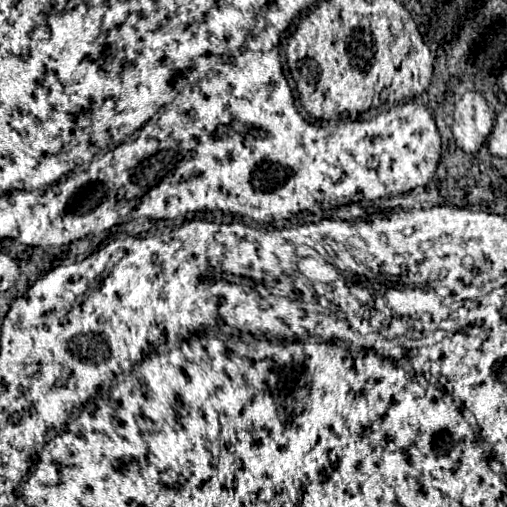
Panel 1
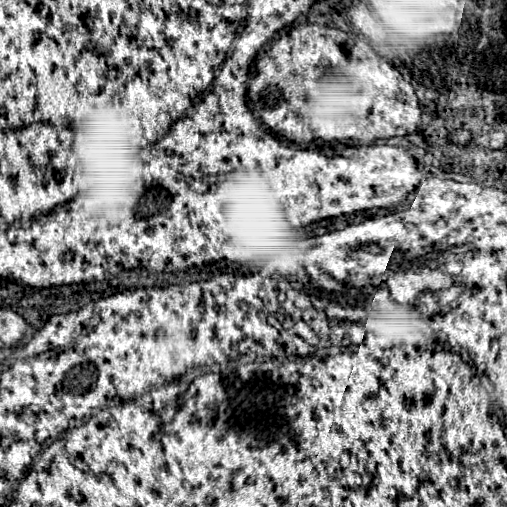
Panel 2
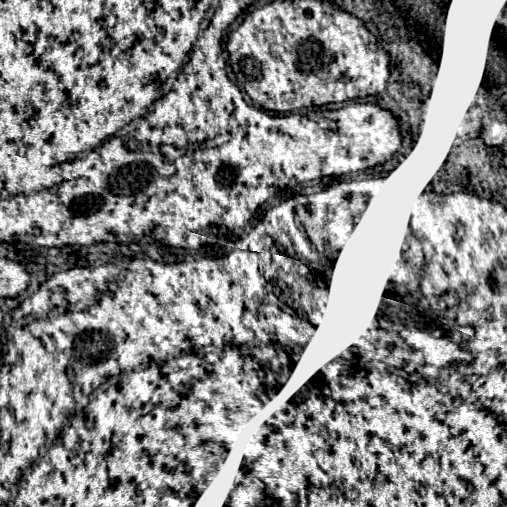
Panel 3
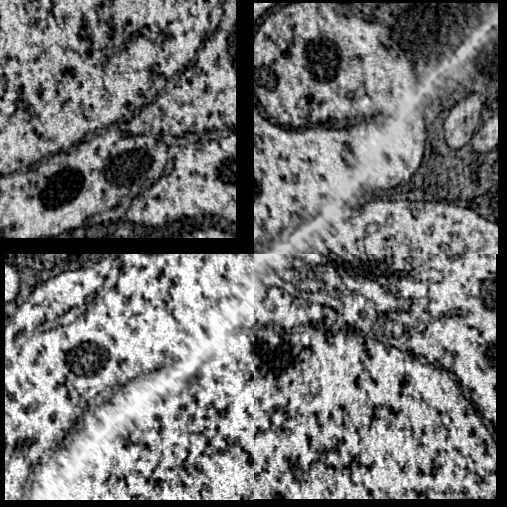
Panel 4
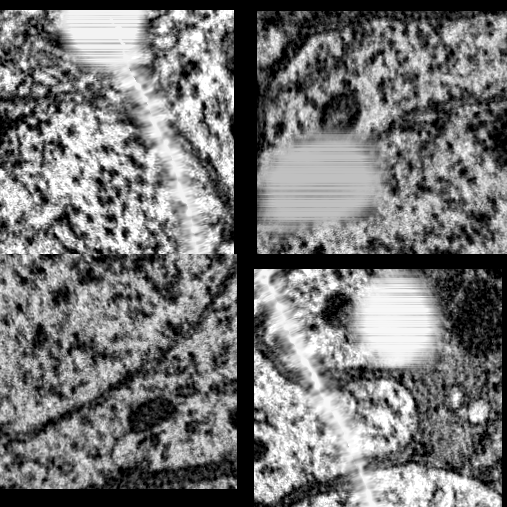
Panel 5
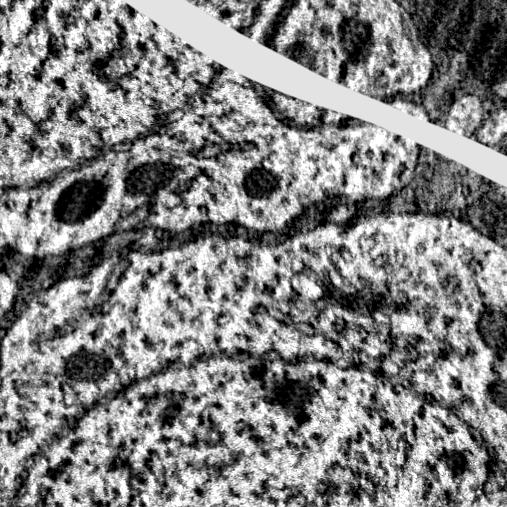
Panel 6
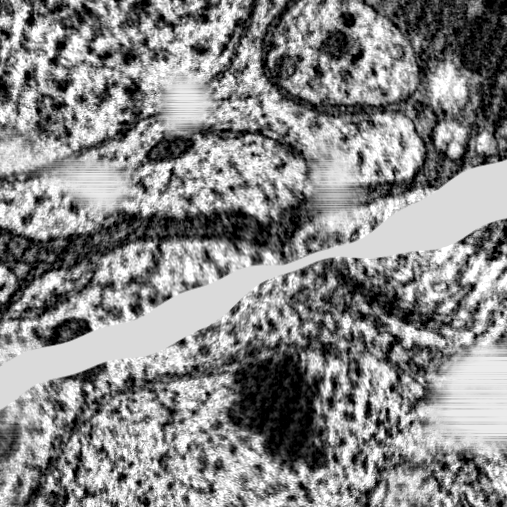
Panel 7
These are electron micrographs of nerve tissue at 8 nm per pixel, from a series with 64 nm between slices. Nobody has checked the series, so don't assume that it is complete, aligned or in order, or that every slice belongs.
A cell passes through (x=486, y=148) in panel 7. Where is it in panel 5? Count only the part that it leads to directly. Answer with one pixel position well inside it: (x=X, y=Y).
(x=479, y=410)

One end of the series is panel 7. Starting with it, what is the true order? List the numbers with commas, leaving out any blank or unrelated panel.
7, 2, 5, 3, 4, 6, 1

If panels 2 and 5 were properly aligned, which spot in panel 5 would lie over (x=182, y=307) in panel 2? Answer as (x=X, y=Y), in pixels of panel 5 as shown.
(x=438, y=45)

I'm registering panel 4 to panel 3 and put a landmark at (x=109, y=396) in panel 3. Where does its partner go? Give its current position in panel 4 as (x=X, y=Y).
(x=108, y=405)

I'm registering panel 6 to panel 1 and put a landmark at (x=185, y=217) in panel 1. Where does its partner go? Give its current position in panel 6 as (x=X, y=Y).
(x=190, y=227)

